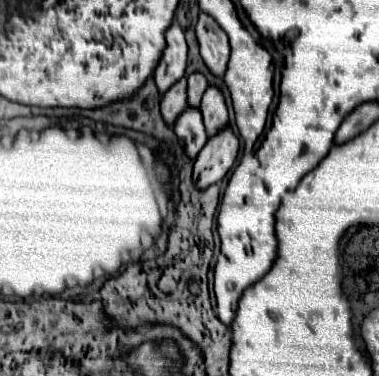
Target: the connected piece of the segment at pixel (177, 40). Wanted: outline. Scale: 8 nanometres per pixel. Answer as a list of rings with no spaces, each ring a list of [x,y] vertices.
[[[173,18],[171,26],[165,30],[165,50],[159,58],[159,66],[155,68],[155,84],[163,94],[171,84],[175,84],[181,76],[185,76],[187,66],[187,44],[179,22]]]

